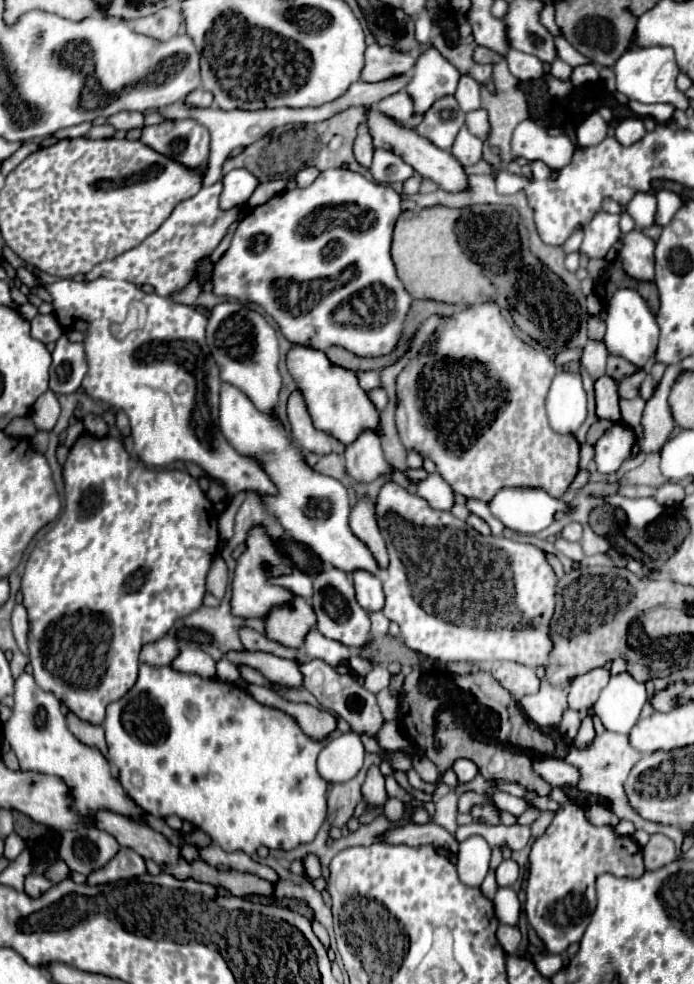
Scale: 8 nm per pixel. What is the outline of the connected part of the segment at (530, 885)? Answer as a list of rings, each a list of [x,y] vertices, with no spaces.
[[[551,795],[559,801],[561,809],[547,831],[537,837],[529,853],[527,877],[527,921],[539,935],[547,953],[565,953],[565,949],[579,941],[595,911],[595,877],[613,873],[617,877],[641,877],[643,855],[633,837],[617,835],[611,825],[591,825],[579,805],[567,795]]]

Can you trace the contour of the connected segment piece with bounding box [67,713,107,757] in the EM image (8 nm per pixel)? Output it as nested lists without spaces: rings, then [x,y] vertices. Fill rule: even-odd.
[[[69,713],[69,717],[67,717],[67,725],[69,725],[69,731],[71,731],[81,743],[103,751],[103,755],[107,757],[105,731],[103,731],[101,725],[91,725],[91,723],[87,723],[87,721],[81,721],[81,719],[77,719],[77,717],[71,715],[71,713]]]

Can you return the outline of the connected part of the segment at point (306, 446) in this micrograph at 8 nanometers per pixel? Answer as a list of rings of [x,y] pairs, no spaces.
[[[301,391],[291,393],[287,401],[287,417],[291,425],[291,435],[303,451],[313,451],[317,455],[327,455],[333,451],[333,437],[313,427]]]

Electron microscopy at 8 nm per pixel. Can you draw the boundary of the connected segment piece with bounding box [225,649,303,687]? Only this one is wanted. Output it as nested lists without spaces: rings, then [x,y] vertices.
[[[227,651],[225,655],[233,665],[241,667],[253,667],[259,669],[269,681],[273,683],[283,683],[287,687],[303,687],[301,683],[301,673],[297,669],[297,663],[291,659],[281,659],[265,651]]]

